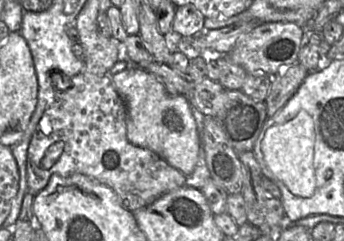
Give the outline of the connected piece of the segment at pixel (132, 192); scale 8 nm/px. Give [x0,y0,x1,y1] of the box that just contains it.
[26,72,186,212]

